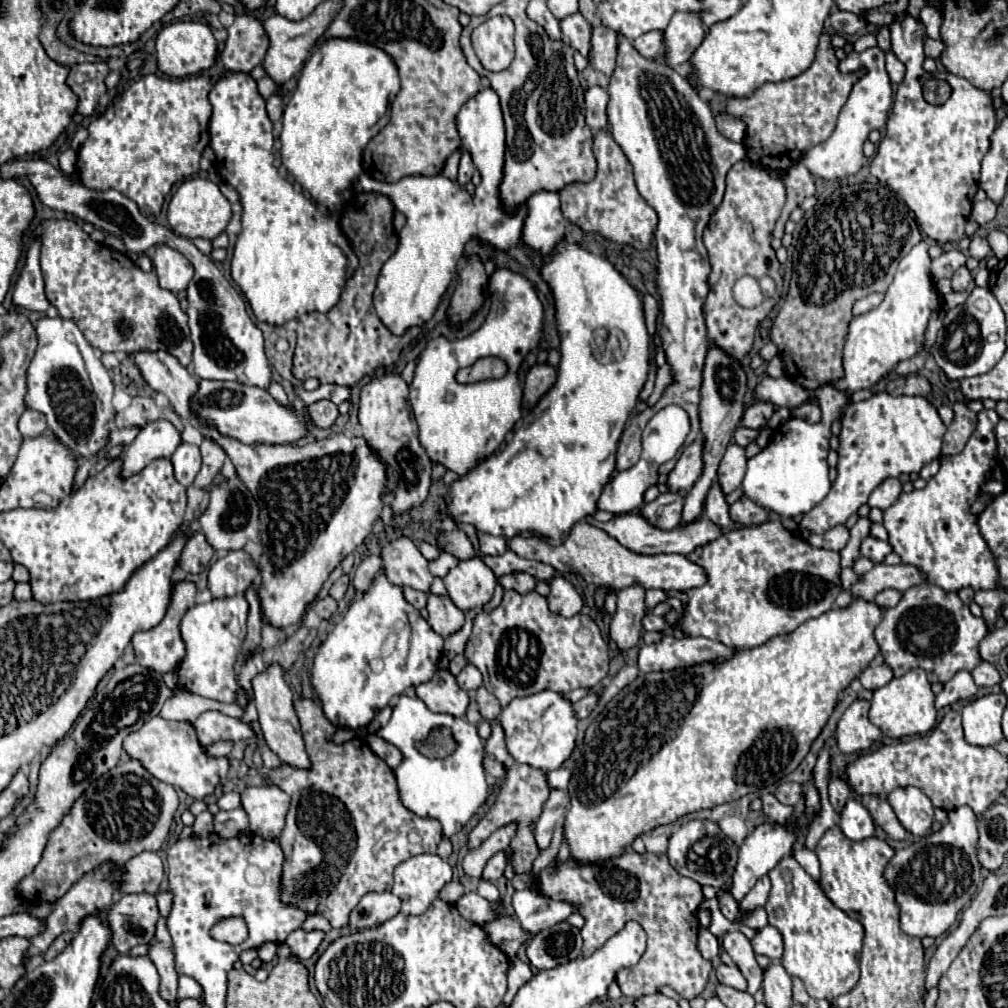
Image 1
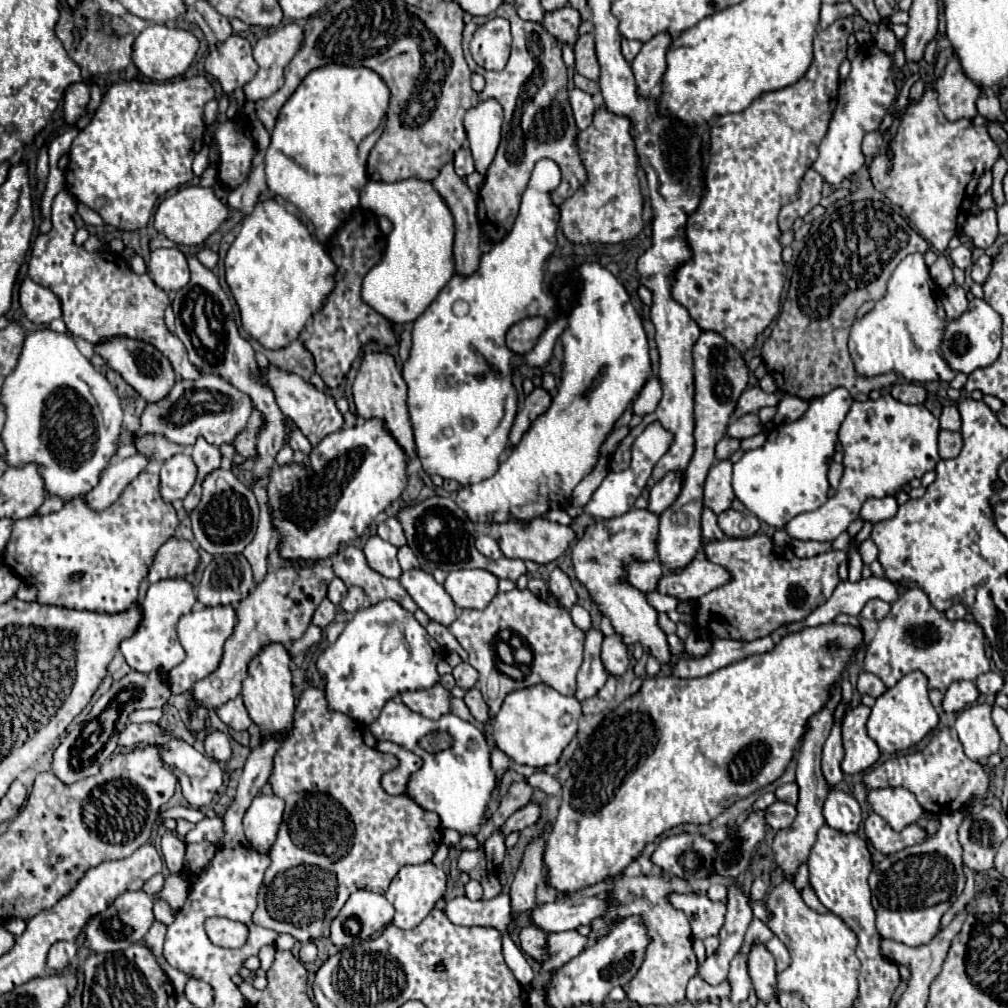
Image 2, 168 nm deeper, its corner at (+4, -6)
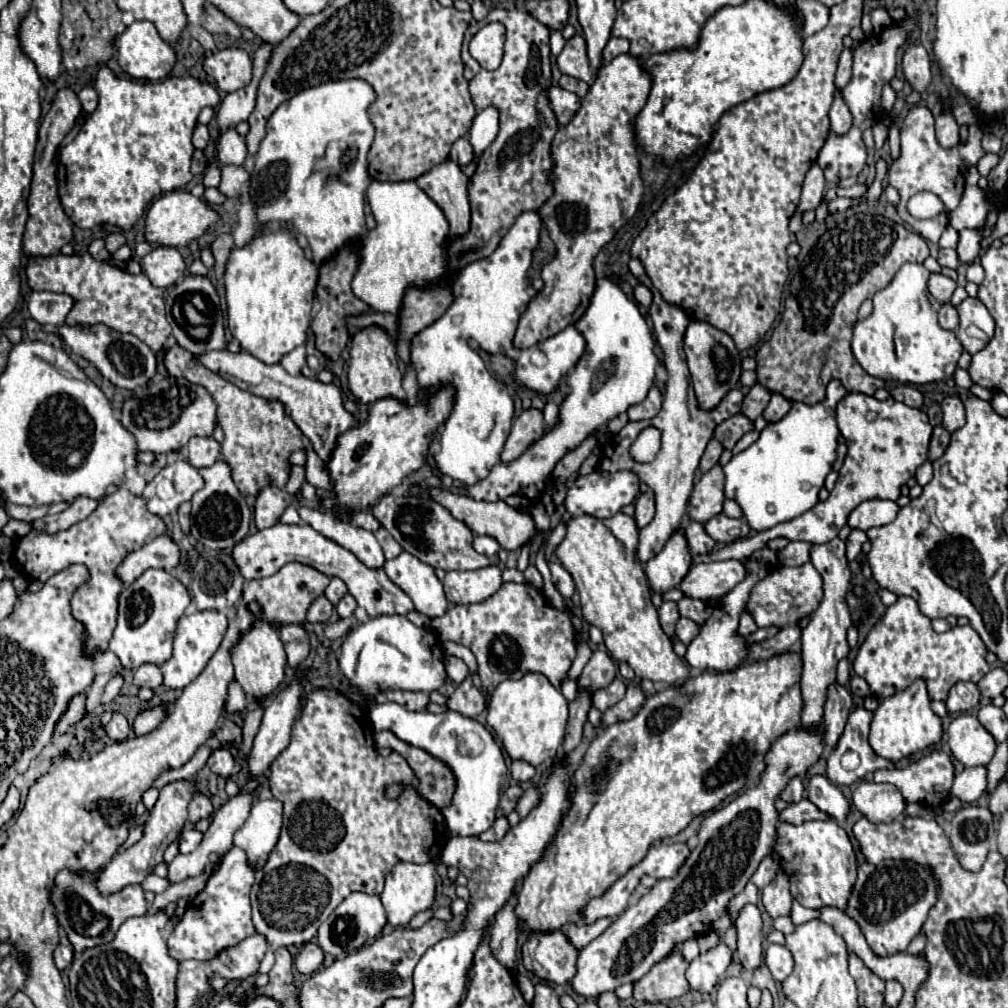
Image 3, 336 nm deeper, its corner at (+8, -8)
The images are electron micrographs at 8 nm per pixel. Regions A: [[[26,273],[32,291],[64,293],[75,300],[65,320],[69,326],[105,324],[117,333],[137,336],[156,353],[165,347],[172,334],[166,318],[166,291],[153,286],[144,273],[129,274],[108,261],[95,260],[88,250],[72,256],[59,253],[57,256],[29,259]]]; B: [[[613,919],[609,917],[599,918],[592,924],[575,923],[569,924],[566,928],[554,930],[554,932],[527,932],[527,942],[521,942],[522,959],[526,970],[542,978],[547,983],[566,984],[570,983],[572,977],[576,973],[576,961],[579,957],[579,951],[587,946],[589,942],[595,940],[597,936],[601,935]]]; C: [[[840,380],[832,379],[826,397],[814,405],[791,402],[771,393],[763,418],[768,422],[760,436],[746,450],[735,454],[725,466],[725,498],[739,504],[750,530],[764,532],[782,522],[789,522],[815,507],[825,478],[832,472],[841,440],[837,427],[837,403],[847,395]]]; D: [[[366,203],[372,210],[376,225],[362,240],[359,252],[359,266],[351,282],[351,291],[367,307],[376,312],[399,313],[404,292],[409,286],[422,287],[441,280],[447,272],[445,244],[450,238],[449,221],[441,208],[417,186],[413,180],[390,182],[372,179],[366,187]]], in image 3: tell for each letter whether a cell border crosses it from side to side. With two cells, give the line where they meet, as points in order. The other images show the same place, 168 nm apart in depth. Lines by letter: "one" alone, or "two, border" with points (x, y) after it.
A: one
B: two, border (564, 928), (564, 934), (579, 950)
C: two, border (791, 402), (789, 409), (781, 419), (768, 423)
D: one

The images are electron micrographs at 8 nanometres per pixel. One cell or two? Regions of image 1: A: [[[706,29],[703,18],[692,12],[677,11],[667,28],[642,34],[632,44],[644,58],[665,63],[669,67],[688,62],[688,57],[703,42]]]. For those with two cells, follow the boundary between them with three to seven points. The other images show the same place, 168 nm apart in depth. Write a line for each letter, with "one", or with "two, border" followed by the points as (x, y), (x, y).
A: two, border (662, 30), (662, 58), (664, 62)

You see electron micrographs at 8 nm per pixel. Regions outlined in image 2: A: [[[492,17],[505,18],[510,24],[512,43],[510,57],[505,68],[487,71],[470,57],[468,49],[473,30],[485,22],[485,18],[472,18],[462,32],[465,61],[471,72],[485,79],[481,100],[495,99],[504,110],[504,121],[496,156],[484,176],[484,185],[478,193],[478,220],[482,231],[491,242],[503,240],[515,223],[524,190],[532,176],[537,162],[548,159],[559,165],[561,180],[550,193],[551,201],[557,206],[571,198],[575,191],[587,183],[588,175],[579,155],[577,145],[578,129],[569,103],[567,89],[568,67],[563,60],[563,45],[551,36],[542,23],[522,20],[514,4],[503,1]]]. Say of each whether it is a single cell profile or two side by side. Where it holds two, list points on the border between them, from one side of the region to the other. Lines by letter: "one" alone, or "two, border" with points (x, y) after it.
A: one

